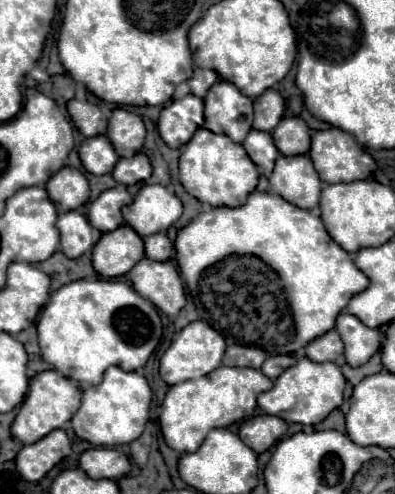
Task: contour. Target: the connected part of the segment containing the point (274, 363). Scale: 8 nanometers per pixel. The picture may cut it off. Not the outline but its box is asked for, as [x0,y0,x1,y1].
[261,355,297,379]

